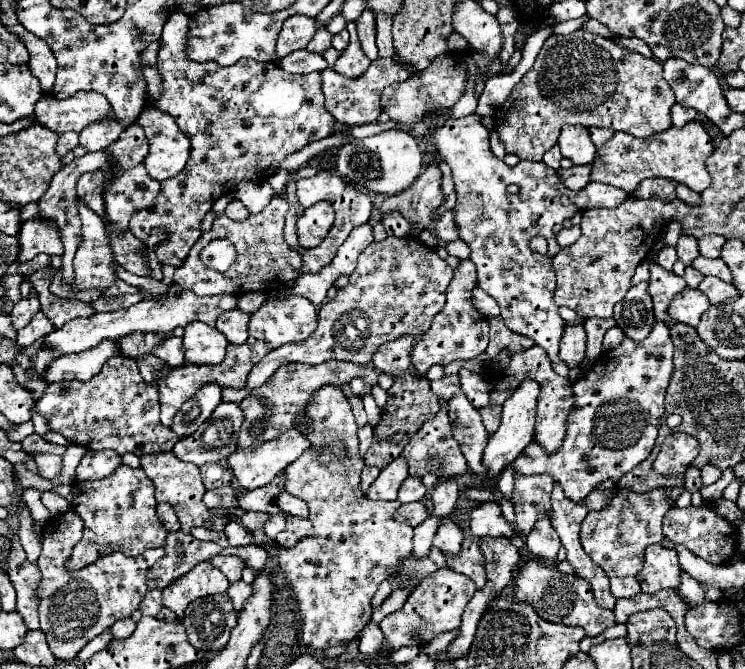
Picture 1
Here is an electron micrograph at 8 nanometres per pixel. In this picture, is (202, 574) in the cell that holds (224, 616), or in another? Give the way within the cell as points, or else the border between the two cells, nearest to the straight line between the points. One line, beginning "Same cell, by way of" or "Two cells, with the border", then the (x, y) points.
Two cells, with the border (182, 621), (188, 604), (191, 604), (194, 600), (227, 592)

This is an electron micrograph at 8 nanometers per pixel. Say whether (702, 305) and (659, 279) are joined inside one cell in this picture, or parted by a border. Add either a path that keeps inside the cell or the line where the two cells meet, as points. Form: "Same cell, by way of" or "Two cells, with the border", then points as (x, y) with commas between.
Two cells, with the border (671, 321), (668, 308), (672, 300), (687, 287)

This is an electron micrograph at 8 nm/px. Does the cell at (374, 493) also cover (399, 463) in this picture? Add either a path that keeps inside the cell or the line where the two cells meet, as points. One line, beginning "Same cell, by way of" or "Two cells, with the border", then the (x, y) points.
Same cell, by way of (373, 491)

